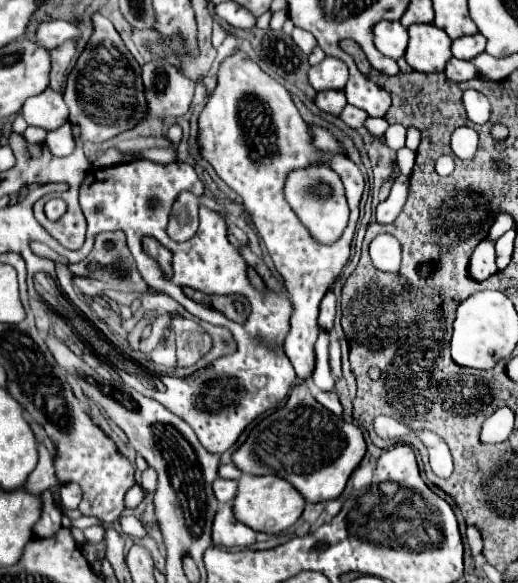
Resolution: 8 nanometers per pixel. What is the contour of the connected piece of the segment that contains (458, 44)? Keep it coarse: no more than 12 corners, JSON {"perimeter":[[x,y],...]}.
{"perimeter":[[481,33],[463,35],[453,41],[457,59],[473,59],[485,51]]}

